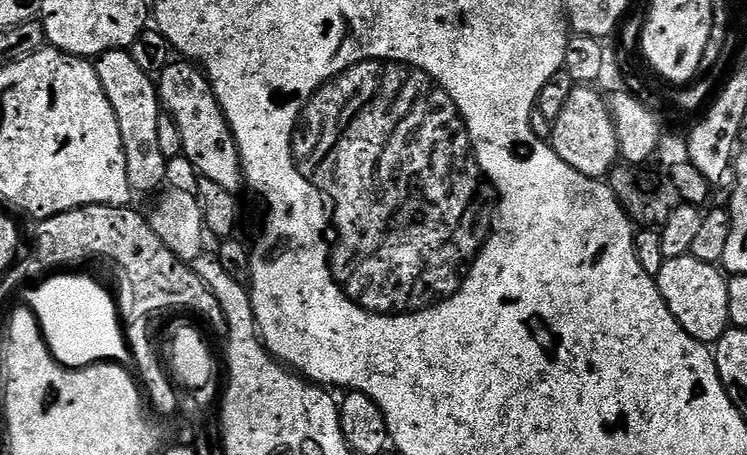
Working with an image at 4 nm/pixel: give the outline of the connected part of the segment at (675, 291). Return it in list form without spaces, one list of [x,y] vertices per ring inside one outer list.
[[[691,254],[665,260],[655,282],[670,314],[700,344],[715,345],[730,327],[728,318],[728,280],[715,264],[707,264]]]

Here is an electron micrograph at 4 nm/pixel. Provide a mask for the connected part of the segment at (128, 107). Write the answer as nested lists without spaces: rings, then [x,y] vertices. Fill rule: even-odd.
[[[128,50],[103,52],[95,65],[102,90],[118,118],[118,130],[122,134],[122,146],[126,154],[126,174],[130,178],[133,193],[152,192],[160,187],[163,189],[169,159],[163,156],[162,146],[158,146],[162,105],[157,81],[142,71]]]

